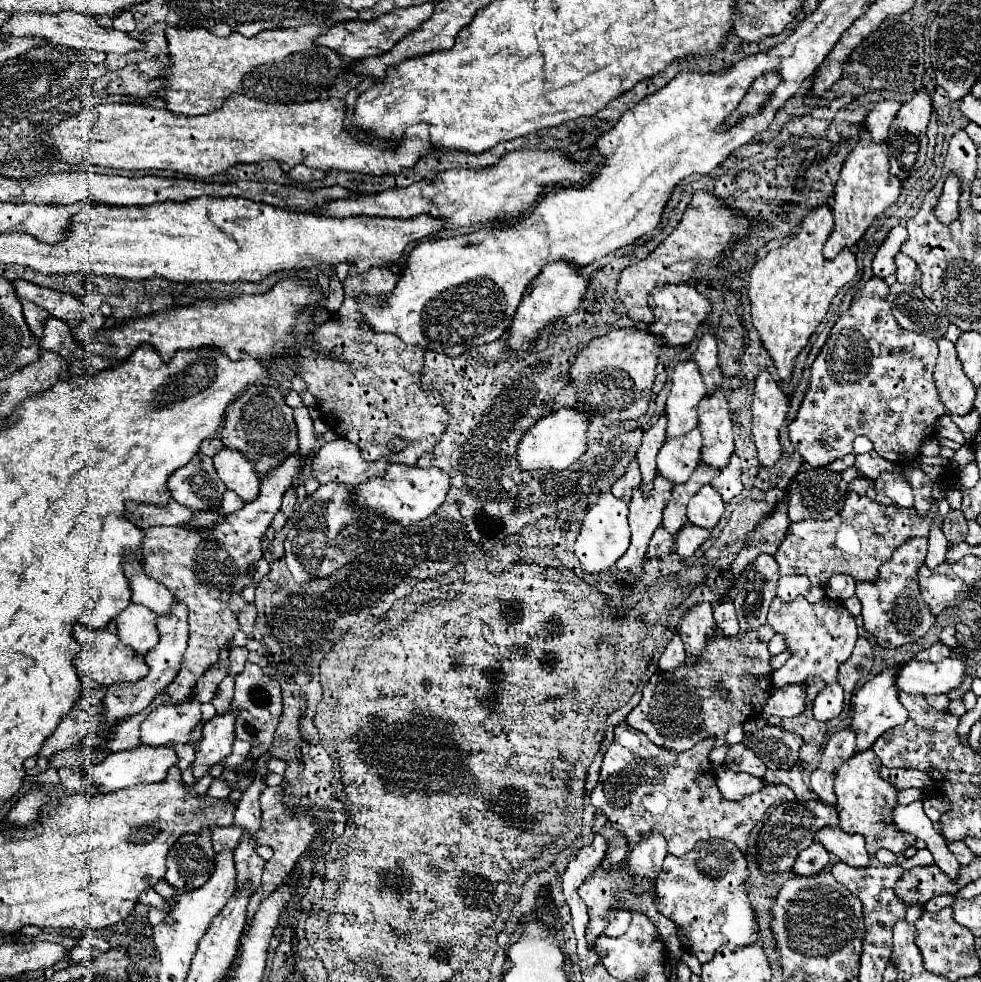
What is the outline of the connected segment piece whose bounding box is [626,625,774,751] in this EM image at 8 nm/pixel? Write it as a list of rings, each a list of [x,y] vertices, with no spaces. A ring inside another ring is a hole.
[[[768,625],[752,631],[740,631],[734,637],[726,637],[720,633],[720,627],[714,627],[694,665],[682,665],[678,671],[660,671],[650,677],[638,707],[626,717],[626,723],[642,731],[654,745],[664,749],[684,751],[710,735],[716,737],[716,747],[724,745],[728,727],[760,717],[762,707],[770,697],[772,685],[768,679],[772,677],[772,667],[768,659],[772,655],[768,653],[766,645],[772,637],[774,633]],[[716,681],[726,685],[726,699],[710,691]]]

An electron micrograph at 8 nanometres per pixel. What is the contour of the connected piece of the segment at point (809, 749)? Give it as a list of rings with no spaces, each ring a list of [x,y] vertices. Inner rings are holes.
[[[808,685],[806,687],[806,709],[794,717],[794,719],[782,719],[782,727],[786,731],[792,731],[804,739],[804,747],[800,747],[800,761],[810,763],[818,753],[822,753],[826,737],[828,737],[828,725],[820,723],[812,717],[812,699],[818,695],[822,685]]]

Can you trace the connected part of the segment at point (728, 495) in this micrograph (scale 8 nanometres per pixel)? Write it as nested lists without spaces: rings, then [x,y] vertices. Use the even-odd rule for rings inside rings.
[[[734,453],[730,457],[728,467],[724,467],[720,471],[720,475],[710,483],[712,487],[716,487],[720,491],[720,495],[724,497],[724,501],[730,501],[734,495],[738,495],[742,491],[742,469],[740,469],[740,457]]]

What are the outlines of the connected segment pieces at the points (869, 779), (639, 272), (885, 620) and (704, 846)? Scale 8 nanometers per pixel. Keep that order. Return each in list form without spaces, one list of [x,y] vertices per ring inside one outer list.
[[[870,749],[854,753],[844,765],[836,771],[834,791],[838,797],[836,809],[840,815],[840,829],[846,833],[860,833],[866,837],[866,849],[874,855],[880,849],[888,849],[896,855],[902,855],[908,847],[916,843],[912,833],[906,833],[894,823],[894,809],[898,807],[898,789],[880,777],[880,759]]]
[[[696,191],[692,195],[692,201],[688,209],[682,215],[682,221],[678,227],[662,241],[646,259],[640,263],[634,263],[632,267],[626,267],[620,273],[618,279],[618,299],[628,309],[628,317],[632,321],[650,321],[650,307],[646,297],[658,283],[696,283],[700,279],[710,279],[714,275],[722,275],[718,271],[722,253],[730,247],[732,241],[746,237],[746,231],[750,231],[752,225],[746,221],[744,215],[732,211],[724,205],[724,201],[712,197],[710,193]]]
[[[916,537],[904,543],[892,559],[880,567],[880,579],[876,583],[856,583],[856,597],[862,603],[864,627],[876,635],[882,647],[902,647],[904,643],[914,643],[934,625],[934,617],[928,605],[920,599],[918,591],[918,569],[926,559],[928,539]]]
[[[700,841],[692,851],[688,851],[682,857],[666,855],[662,871],[658,873],[656,881],[656,903],[662,915],[670,917],[678,927],[678,937],[684,945],[684,949],[698,957],[698,961],[704,965],[708,963],[718,947],[728,949],[740,949],[746,945],[756,943],[758,939],[758,925],[754,917],[754,909],[750,907],[744,881],[748,879],[746,871],[746,859],[730,841]]]

